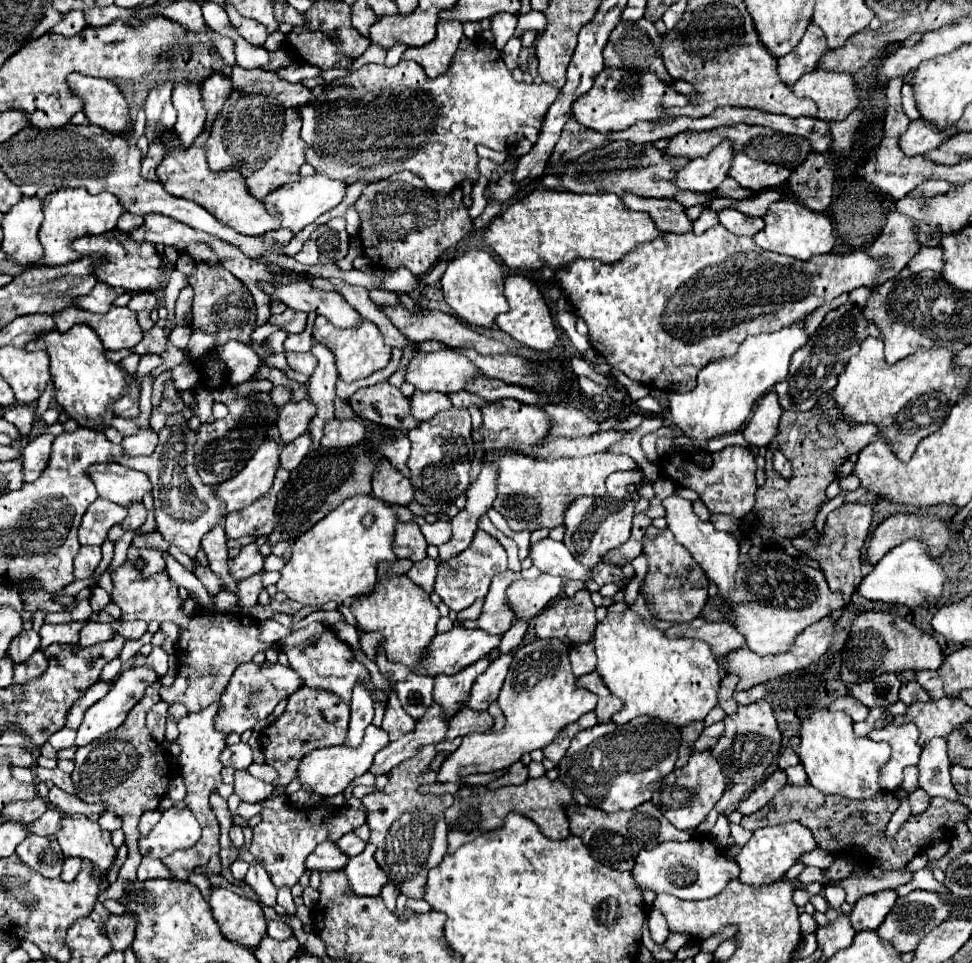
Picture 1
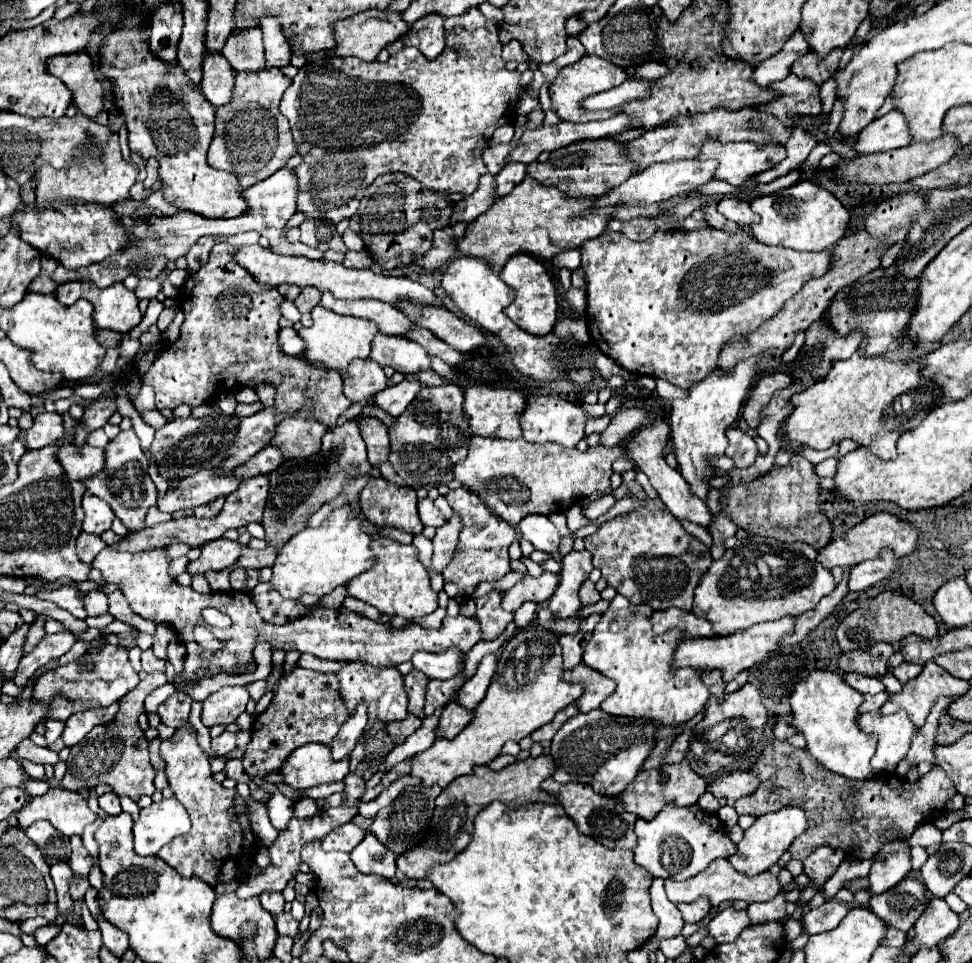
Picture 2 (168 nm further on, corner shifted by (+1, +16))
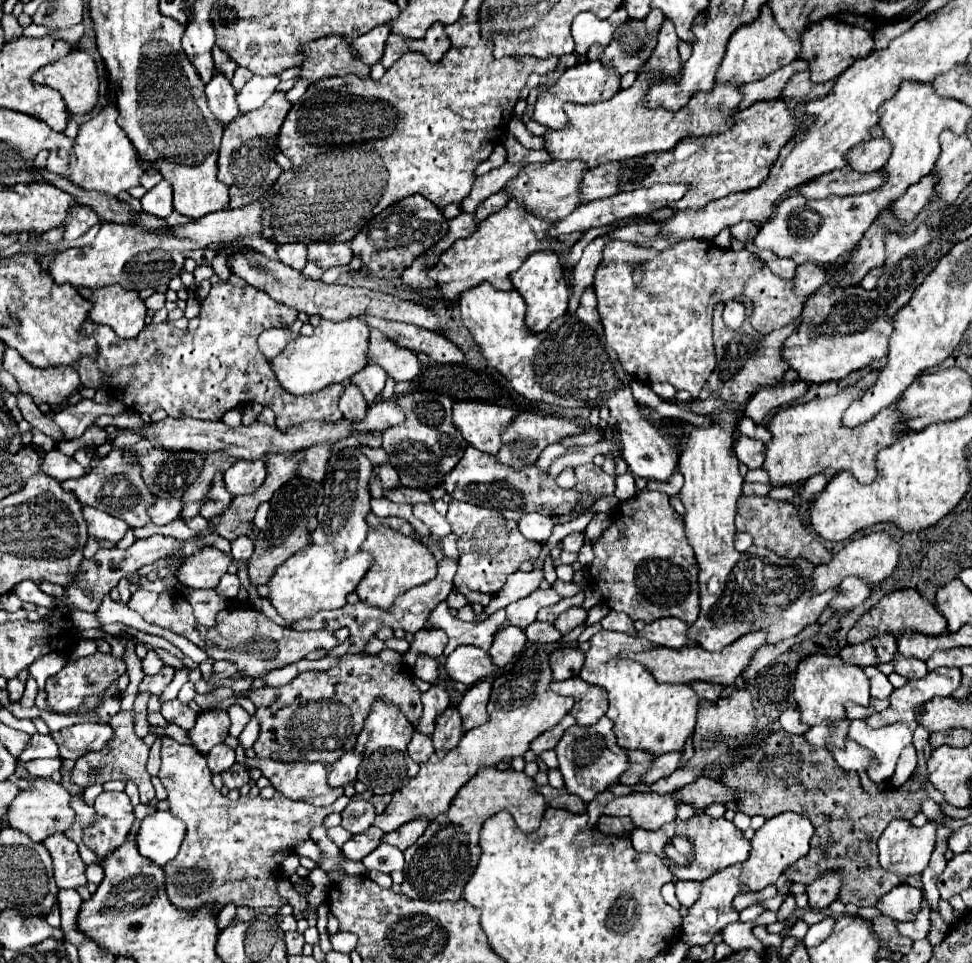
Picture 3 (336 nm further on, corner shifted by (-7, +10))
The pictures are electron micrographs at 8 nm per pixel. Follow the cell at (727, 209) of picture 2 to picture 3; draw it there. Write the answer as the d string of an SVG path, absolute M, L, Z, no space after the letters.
M739 222L739 224L731 226L731 234L733 234L737 240L741 240L741 242L753 240L757 232L759 232L759 226L753 224L753 222Z

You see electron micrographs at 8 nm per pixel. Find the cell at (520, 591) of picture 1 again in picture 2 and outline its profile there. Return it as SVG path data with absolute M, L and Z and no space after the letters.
M545 572L539 578L533 578L527 574L521 582L517 582L513 588L507 590L501 606L507 612L517 612L519 606L523 602L529 602L529 600L543 604L555 594L557 586L559 586L559 576L553 572Z

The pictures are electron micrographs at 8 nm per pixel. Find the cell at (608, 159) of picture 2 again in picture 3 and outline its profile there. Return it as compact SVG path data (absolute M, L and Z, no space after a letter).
M551 160L545 164L527 164L519 176L505 186L505 190L531 212L557 222L567 218L581 204L581 182L587 170L589 166L583 160Z

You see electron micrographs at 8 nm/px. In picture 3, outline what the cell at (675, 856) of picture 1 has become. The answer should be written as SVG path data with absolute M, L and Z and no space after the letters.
M703 812L695 814L689 820L675 820L659 830L645 830L645 828L635 828L631 832L631 844L637 852L653 852L657 854L667 868L673 872L677 880L699 880L703 882L711 874L731 866L745 862L749 858L749 842L745 840L743 832L735 828L733 822L725 818L711 818Z

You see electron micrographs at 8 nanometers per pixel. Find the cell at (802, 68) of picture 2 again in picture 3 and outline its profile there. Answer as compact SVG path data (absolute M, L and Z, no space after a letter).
M809 70L791 76L781 96L783 96L783 98L785 98L785 96L787 96L787 98L799 98L799 100L803 100L803 102L809 102L809 100L825 98L827 92L835 86L835 80L829 80L829 82L823 82L823 84L813 84L809 76L811 76Z

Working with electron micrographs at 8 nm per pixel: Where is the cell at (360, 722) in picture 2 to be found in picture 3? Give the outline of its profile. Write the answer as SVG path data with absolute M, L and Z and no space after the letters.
M355 748L347 750L337 762L333 762L329 766L329 778L327 782L331 782L331 786L345 786L349 782L353 782L357 778L357 768L363 760L363 754L357 752Z

